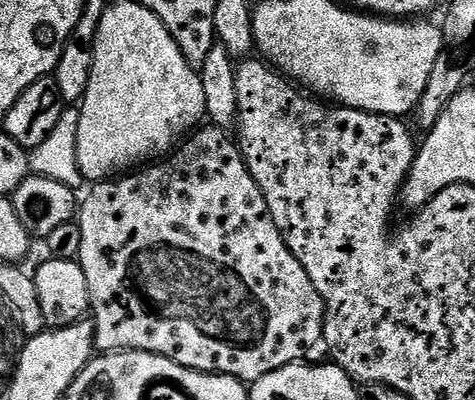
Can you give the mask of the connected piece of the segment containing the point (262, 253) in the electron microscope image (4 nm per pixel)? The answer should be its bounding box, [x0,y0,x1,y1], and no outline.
[76,128,326,383]

